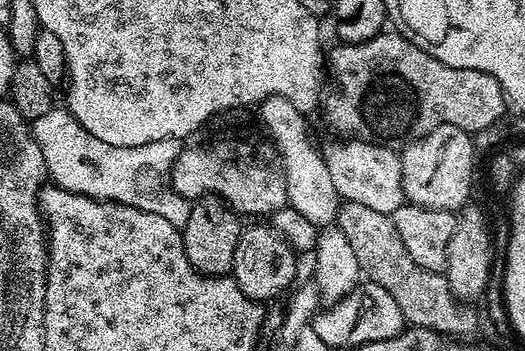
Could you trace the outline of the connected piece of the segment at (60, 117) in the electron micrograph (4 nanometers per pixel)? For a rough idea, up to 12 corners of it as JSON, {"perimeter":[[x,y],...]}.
{"perimeter":[[66,108],[31,119],[62,189],[181,228],[177,139],[118,148]]}

